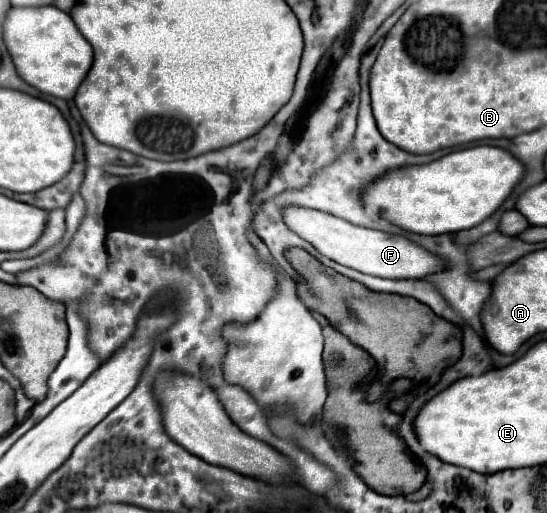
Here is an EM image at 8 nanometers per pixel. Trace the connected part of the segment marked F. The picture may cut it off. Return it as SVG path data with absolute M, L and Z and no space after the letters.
M289 205L289 209L285 209L285 225L289 225L289 229L293 229L301 239L309 241L321 255L367 275L385 279L423 279L425 275L441 271L445 265L439 257L411 243L403 235L389 235L383 231L357 227L347 223L345 219L331 217L329 213L321 213L315 209Z

